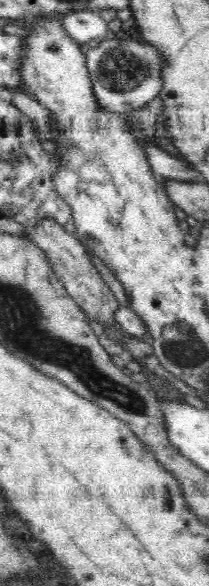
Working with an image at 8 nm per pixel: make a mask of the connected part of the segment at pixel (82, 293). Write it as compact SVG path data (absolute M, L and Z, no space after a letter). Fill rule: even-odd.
M52 216L45 217L45 219L46 221L42 221L38 227L26 229L24 237L47 253L53 269L55 269L60 281L63 281L68 295L75 299L84 313L87 313L88 318L103 323L105 326L118 325L115 315L119 311L120 305L114 298L112 291L102 280L85 248L80 245L80 242L76 241L75 234L65 233L60 225L51 221Z

